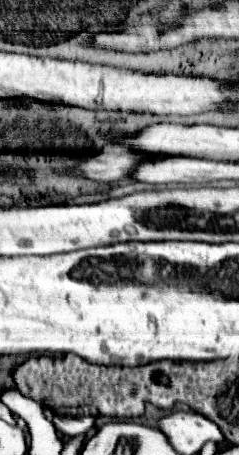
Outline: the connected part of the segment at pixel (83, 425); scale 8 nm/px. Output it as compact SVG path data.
M54 415L52 423L62 435L74 437L74 435L86 433L94 425L94 417L62 417L62 415Z

